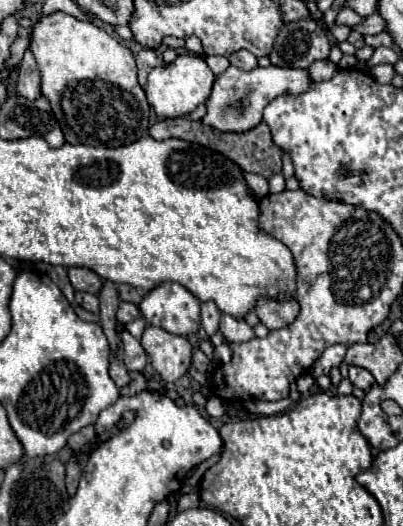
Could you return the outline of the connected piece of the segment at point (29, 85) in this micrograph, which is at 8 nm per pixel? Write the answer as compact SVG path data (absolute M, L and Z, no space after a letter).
M27 49L25 57L19 65L19 79L17 79L17 93L27 97L27 99L37 99L41 97L39 89L39 69L33 59L33 53Z

